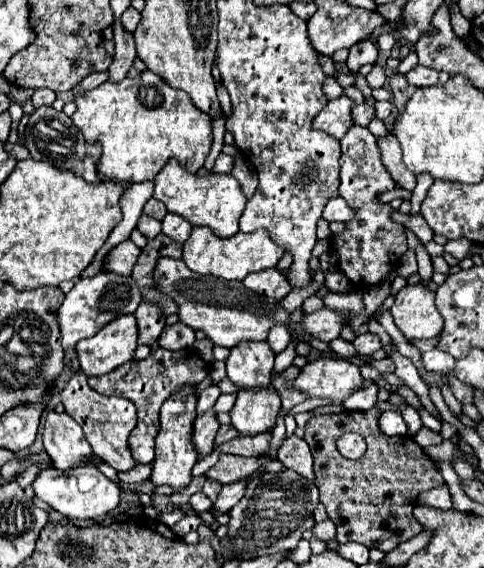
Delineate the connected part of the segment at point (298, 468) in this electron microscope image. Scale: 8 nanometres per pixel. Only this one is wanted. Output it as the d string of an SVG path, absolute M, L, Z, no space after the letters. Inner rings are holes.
M286 437L280 451L278 461L282 461L284 467L294 469L298 475L304 475L304 479L314 479L314 459L310 453L308 443L302 437Z

